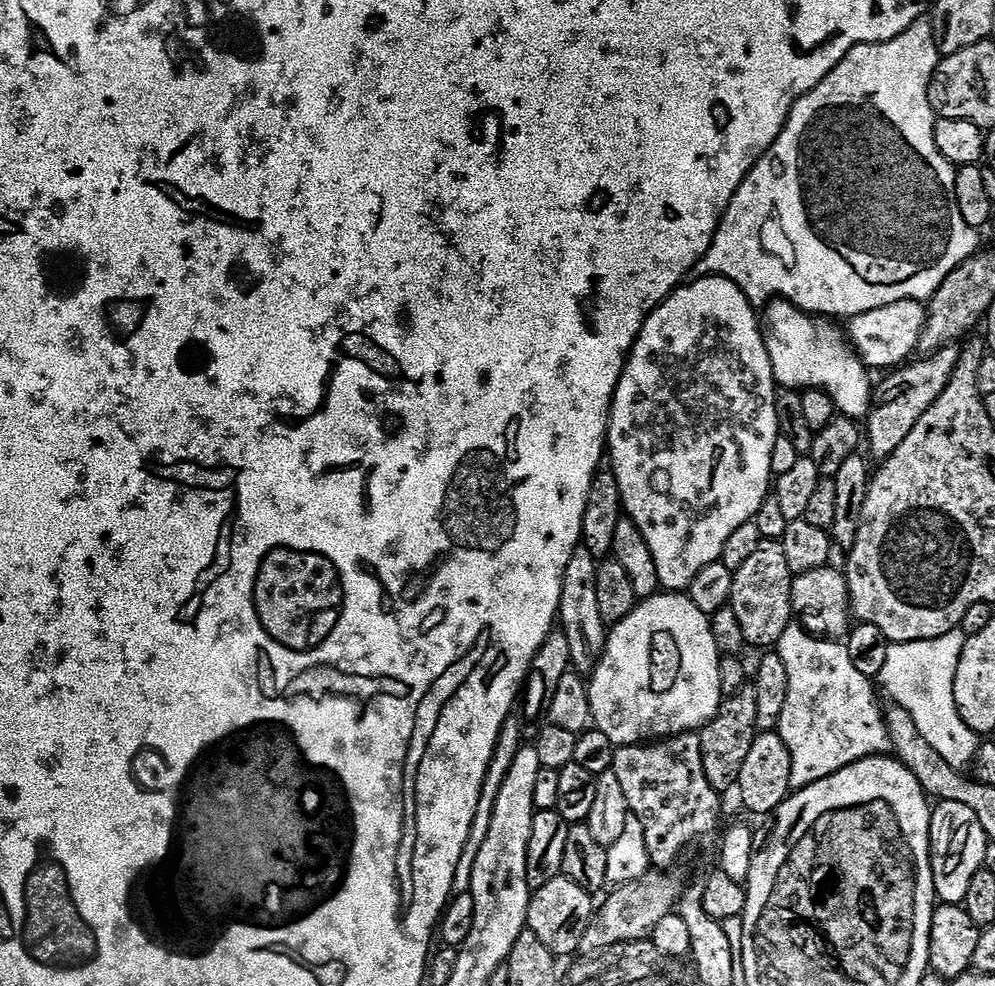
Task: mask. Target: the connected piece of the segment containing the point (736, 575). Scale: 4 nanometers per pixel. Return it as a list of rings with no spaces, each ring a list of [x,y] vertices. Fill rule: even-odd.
[[[762,538],[754,553],[745,560],[738,570],[733,571],[728,606],[734,610],[738,623],[740,623],[745,645],[749,647],[752,645],[760,648],[759,650],[768,650],[775,647],[777,641],[785,633],[786,626],[794,618],[792,611],[793,579],[790,566],[787,565],[786,552],[778,540],[765,540]]]

